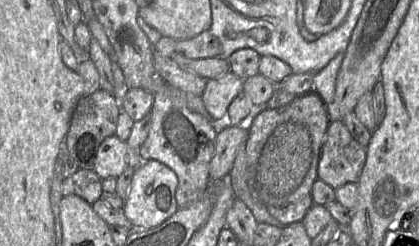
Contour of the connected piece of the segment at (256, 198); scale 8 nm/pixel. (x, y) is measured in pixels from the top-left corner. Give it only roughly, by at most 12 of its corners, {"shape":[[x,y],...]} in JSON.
{"shape":[[313,90],[262,108],[228,175],[258,224],[314,205],[329,123]]}

